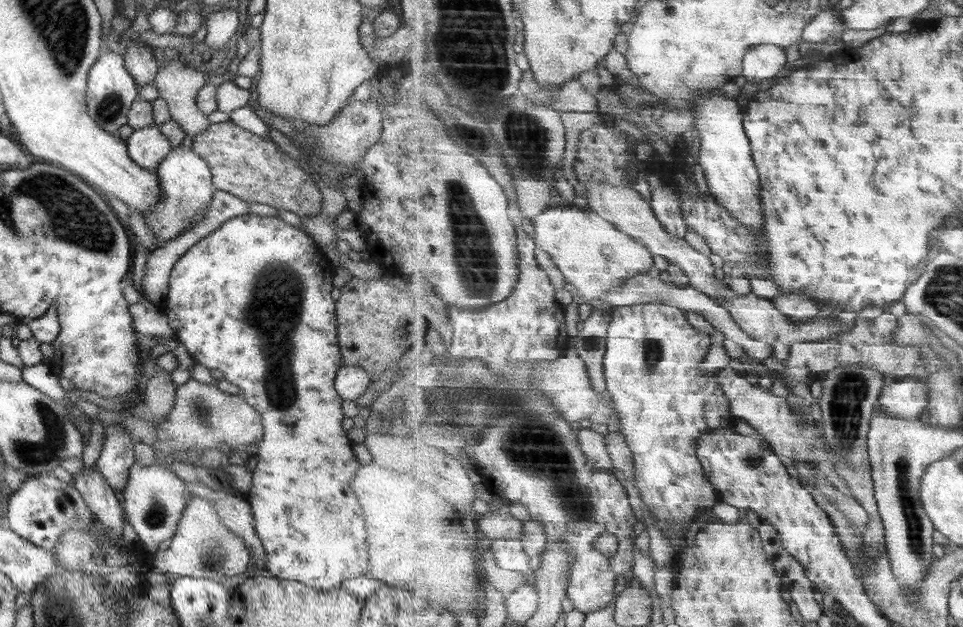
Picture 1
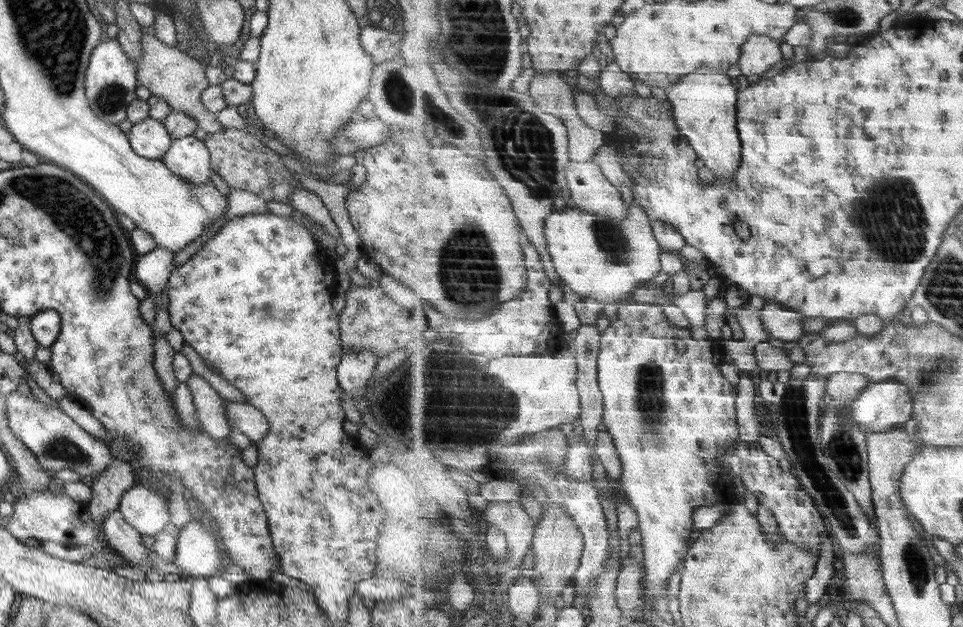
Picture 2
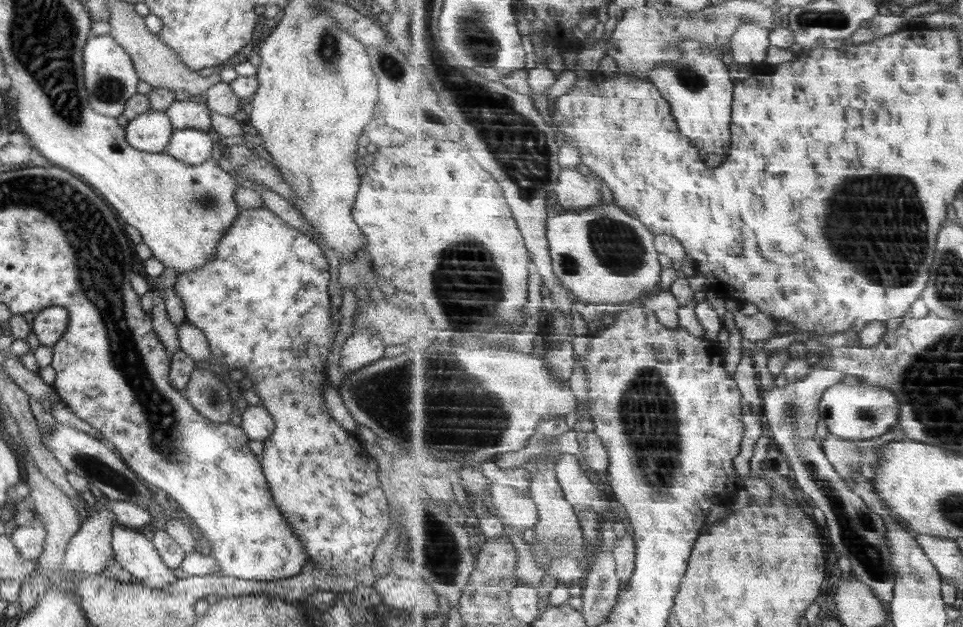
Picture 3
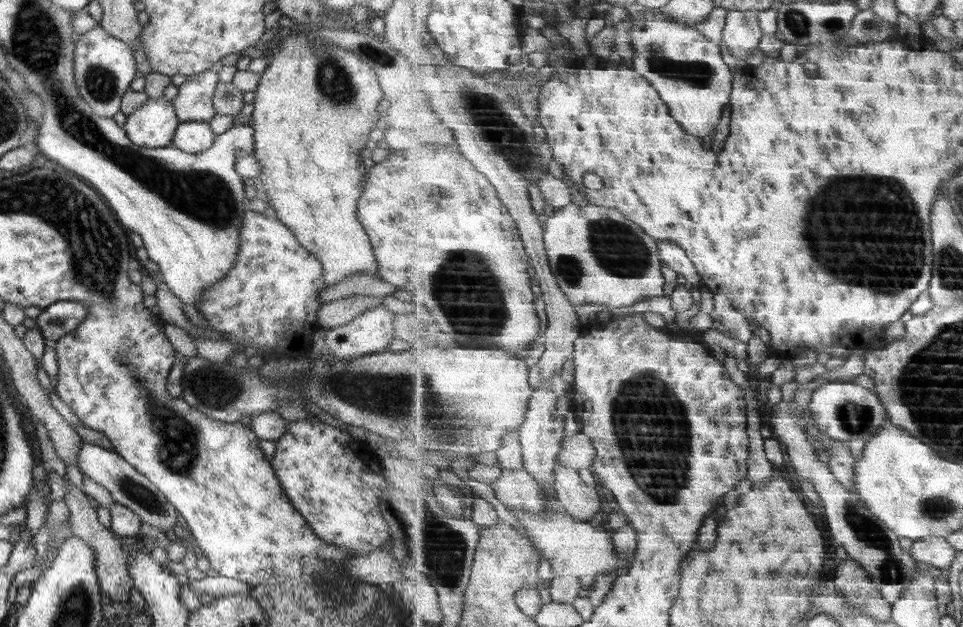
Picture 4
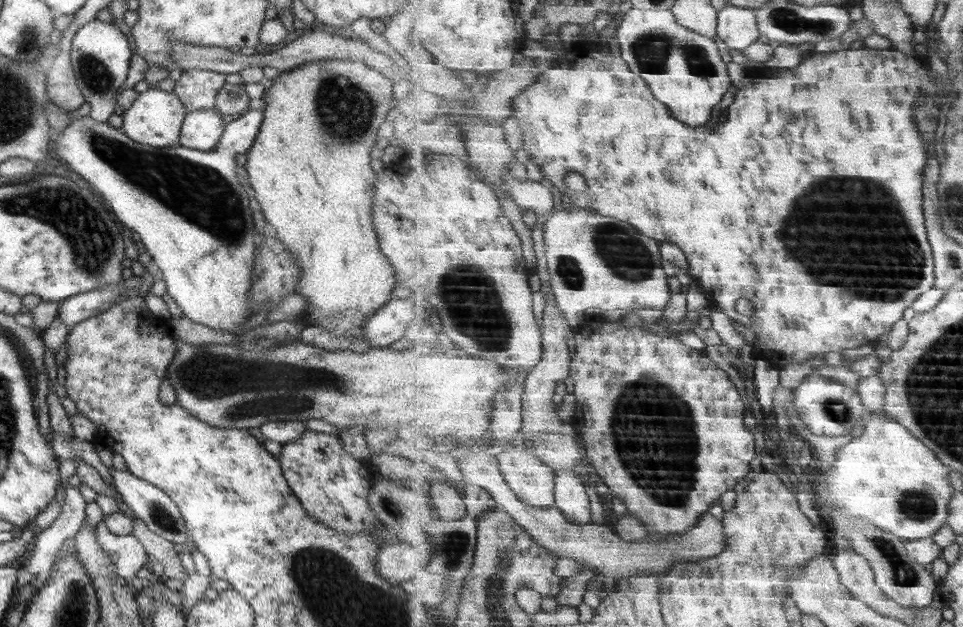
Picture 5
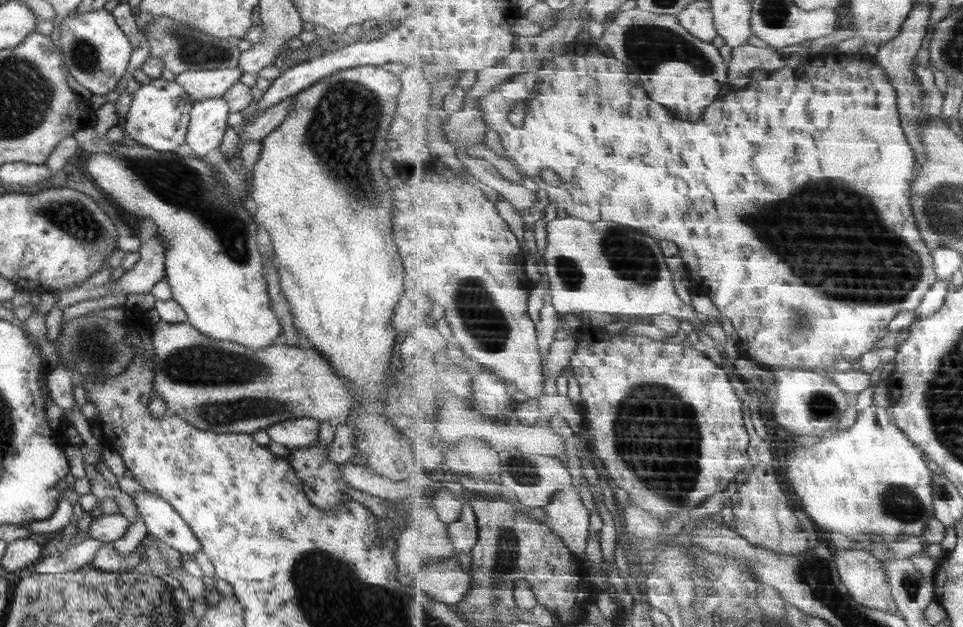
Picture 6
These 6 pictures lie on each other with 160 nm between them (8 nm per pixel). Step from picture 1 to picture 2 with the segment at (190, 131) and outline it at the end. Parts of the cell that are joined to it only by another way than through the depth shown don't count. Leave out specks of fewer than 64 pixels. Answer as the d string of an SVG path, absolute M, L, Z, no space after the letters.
M142 34L142 53L136 66L136 80L138 86L146 88L151 95L162 98L171 110L182 112L195 121L195 136L199 140L208 134L215 134L220 131L221 126L215 115L209 112L200 101L200 95L205 88L209 87L205 74L203 73L205 62L198 58L191 57L190 54L179 51L176 47L164 45L154 37L153 34Z

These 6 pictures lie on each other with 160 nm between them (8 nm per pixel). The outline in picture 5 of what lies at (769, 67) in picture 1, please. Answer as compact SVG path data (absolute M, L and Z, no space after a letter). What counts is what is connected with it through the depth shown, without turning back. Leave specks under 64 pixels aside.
M725 4L718 15L718 37L730 48L745 51L761 38L757 10Z

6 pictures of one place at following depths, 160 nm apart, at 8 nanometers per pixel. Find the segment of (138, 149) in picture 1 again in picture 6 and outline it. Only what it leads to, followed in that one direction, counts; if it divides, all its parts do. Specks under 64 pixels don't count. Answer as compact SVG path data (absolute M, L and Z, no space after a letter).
M159 77L140 85L132 96L129 110L124 116L125 136L159 152L173 152L175 148L183 148L189 111L193 104L188 95L174 81L165 81Z

